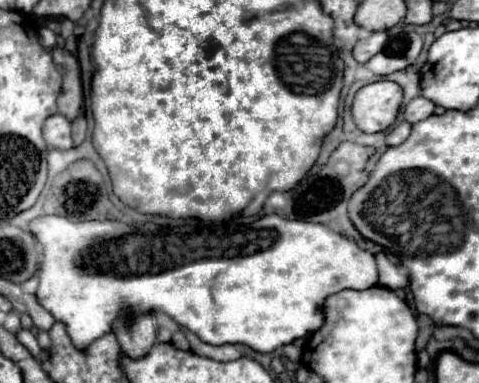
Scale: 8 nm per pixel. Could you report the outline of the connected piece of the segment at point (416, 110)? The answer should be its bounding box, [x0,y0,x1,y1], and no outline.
[404,97,436,123]

